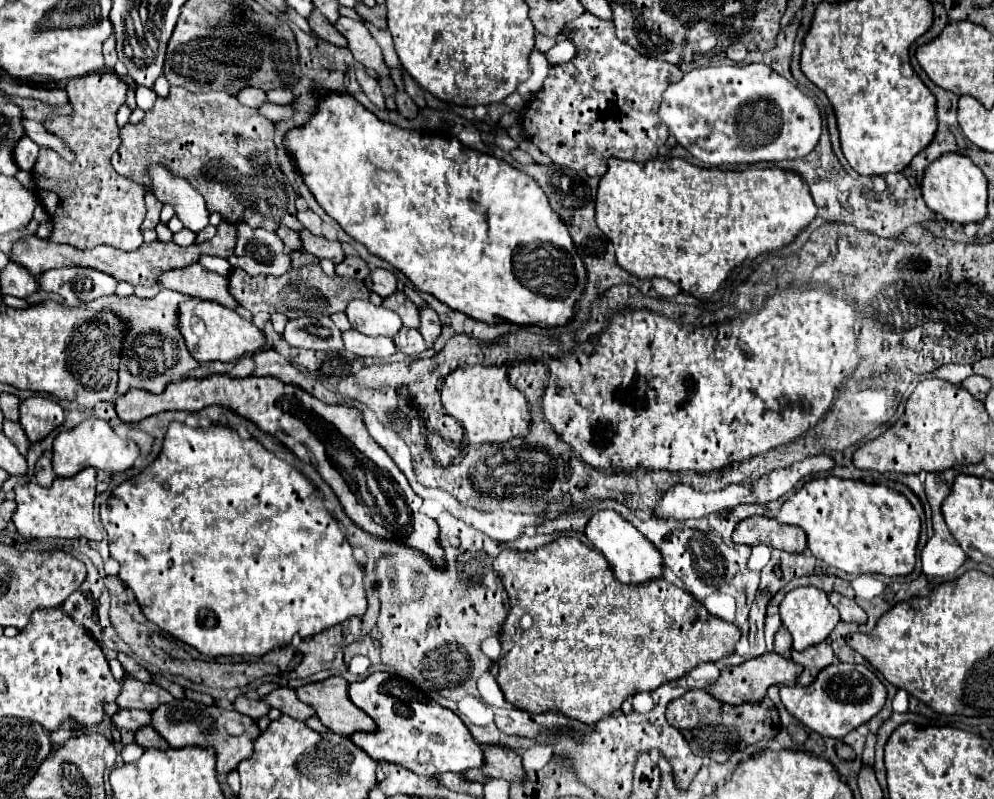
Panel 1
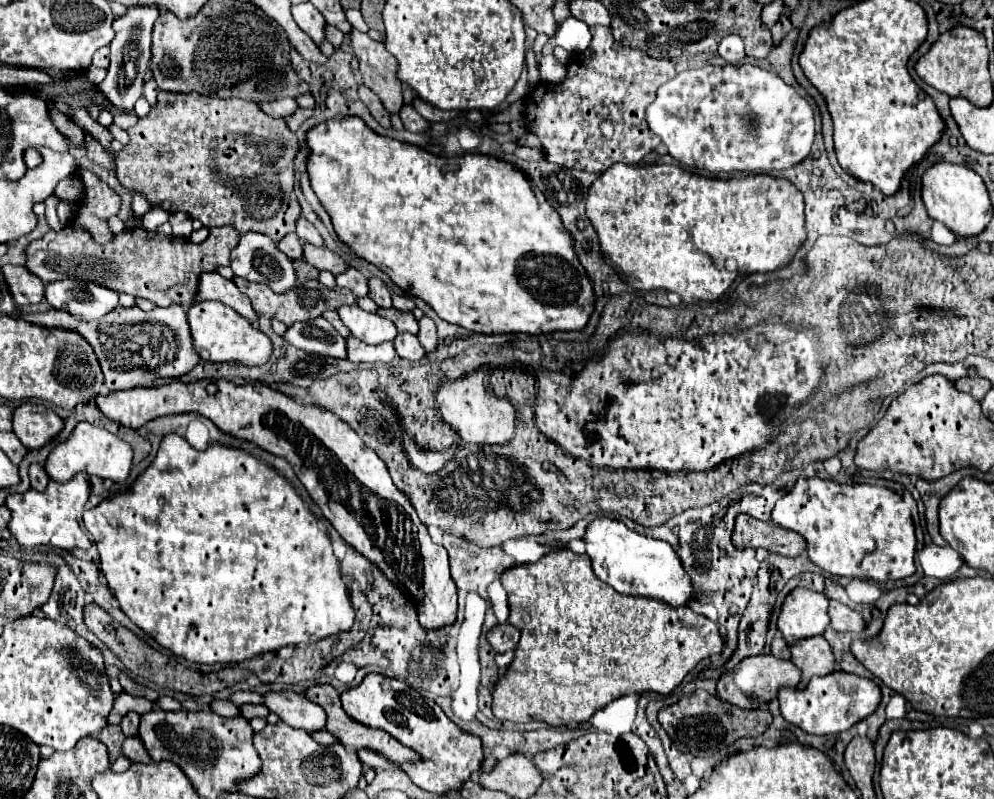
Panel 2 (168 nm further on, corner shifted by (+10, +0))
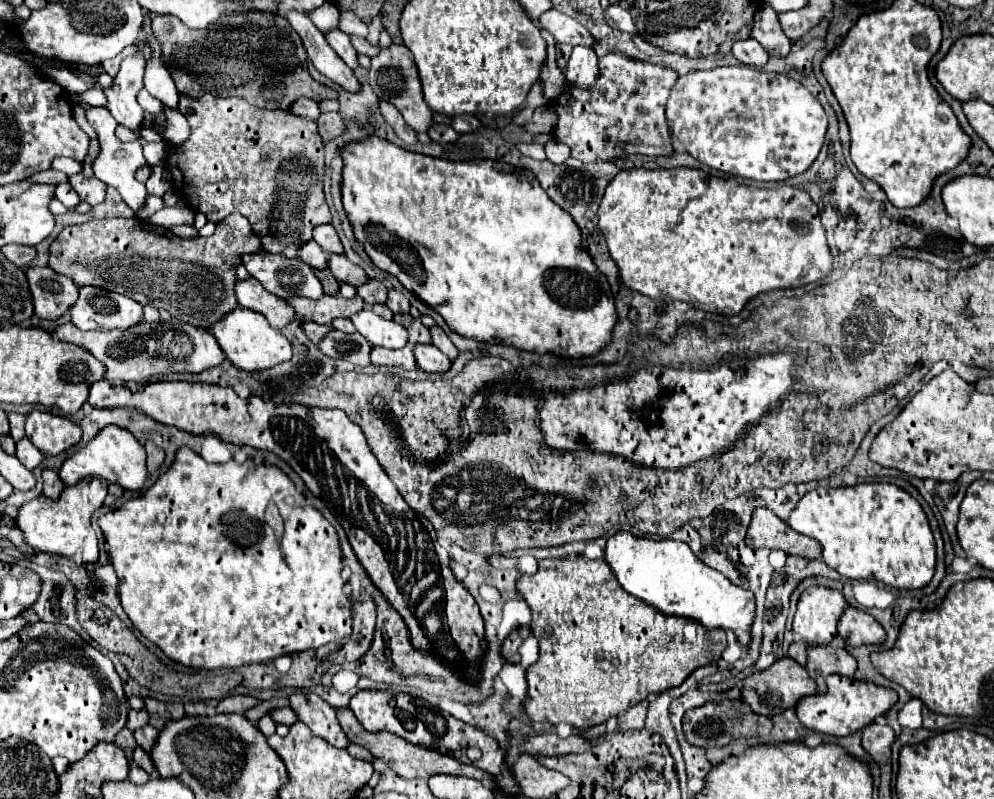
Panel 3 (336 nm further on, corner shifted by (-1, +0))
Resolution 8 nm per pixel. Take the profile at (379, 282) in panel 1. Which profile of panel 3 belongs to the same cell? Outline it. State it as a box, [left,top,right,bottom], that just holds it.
[386,289,410,313]

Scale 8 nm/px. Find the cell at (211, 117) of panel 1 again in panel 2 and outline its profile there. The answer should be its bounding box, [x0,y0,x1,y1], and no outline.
[113,91,301,241]

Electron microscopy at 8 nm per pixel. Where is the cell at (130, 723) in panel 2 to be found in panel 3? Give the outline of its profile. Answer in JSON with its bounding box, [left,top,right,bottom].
[134,725,158,753]

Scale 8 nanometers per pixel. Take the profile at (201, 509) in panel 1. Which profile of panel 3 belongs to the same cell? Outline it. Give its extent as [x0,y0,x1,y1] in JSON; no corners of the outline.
[98,447,352,669]

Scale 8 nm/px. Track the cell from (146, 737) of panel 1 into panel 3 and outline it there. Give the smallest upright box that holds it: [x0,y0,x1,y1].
[132,747,154,775]

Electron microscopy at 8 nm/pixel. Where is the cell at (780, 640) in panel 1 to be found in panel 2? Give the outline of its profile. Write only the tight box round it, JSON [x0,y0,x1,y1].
[771,633,791,659]

